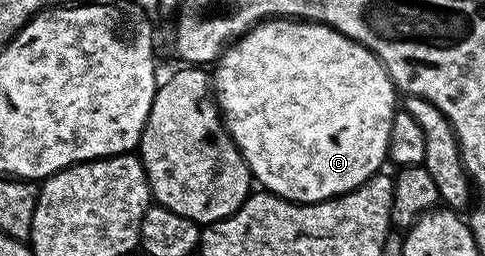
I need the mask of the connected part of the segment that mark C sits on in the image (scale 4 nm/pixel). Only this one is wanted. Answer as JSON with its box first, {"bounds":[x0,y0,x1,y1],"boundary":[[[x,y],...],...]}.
{"bounds":[213,19,397,203],"boundary":[[[269,19],[266,23],[259,23],[253,30],[247,31],[240,39],[236,39],[219,56],[213,67],[213,98],[219,104],[223,123],[227,126],[227,131],[237,145],[237,149],[243,154],[254,182],[262,190],[280,195],[283,199],[294,203],[320,203],[326,199],[336,199],[338,195],[357,189],[366,179],[372,179],[374,175],[380,174],[382,167],[379,166],[387,159],[389,129],[397,110],[395,95],[397,96],[395,84],[387,76],[387,71],[379,58],[370,49],[345,37],[341,32],[327,27],[324,23],[309,23],[302,19]]]}

